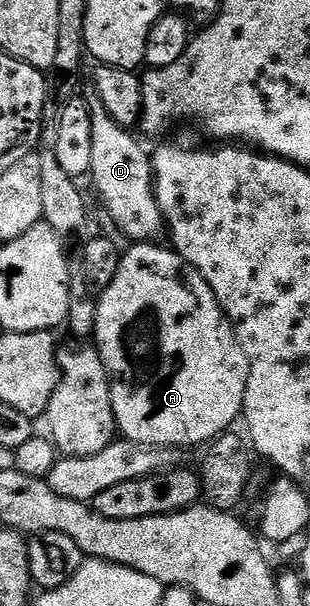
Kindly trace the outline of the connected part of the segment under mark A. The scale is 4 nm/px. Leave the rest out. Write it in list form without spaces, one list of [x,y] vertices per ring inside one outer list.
[[[157,242],[134,243],[131,251],[123,254],[120,265],[116,269],[116,277],[107,287],[101,288],[97,296],[97,309],[93,342],[96,350],[102,359],[102,364],[106,367],[106,372],[110,378],[110,392],[112,393],[112,413],[117,430],[123,440],[137,443],[140,447],[153,447],[155,449],[175,449],[174,447],[194,447],[197,443],[201,445],[209,444],[218,438],[219,435],[229,432],[234,422],[239,422],[244,405],[244,393],[248,389],[248,377],[250,376],[250,362],[240,345],[240,341],[234,332],[234,324],[230,322],[228,316],[222,312],[222,307],[218,304],[217,297],[212,293],[208,281],[196,268],[186,259],[183,259],[177,251],[169,246],[158,247]]]

